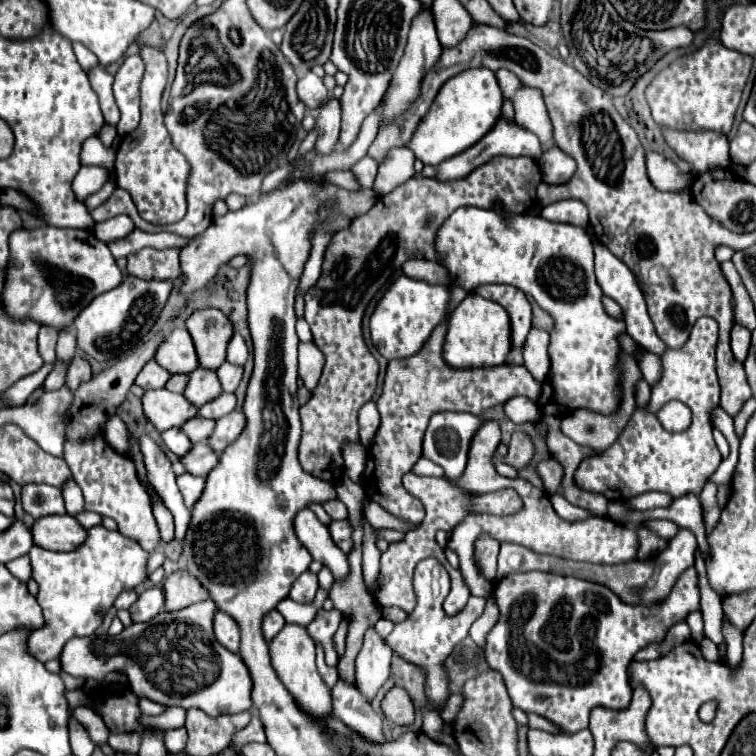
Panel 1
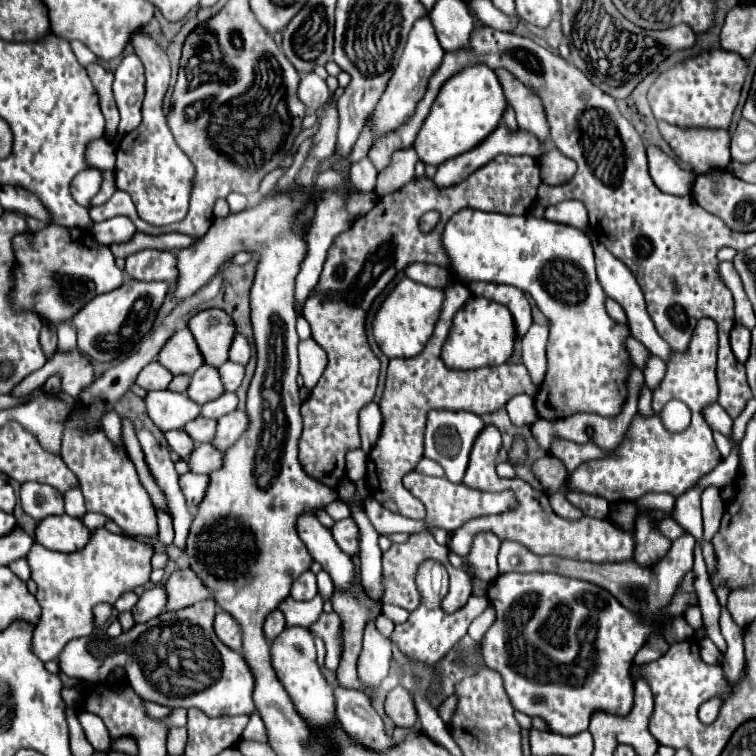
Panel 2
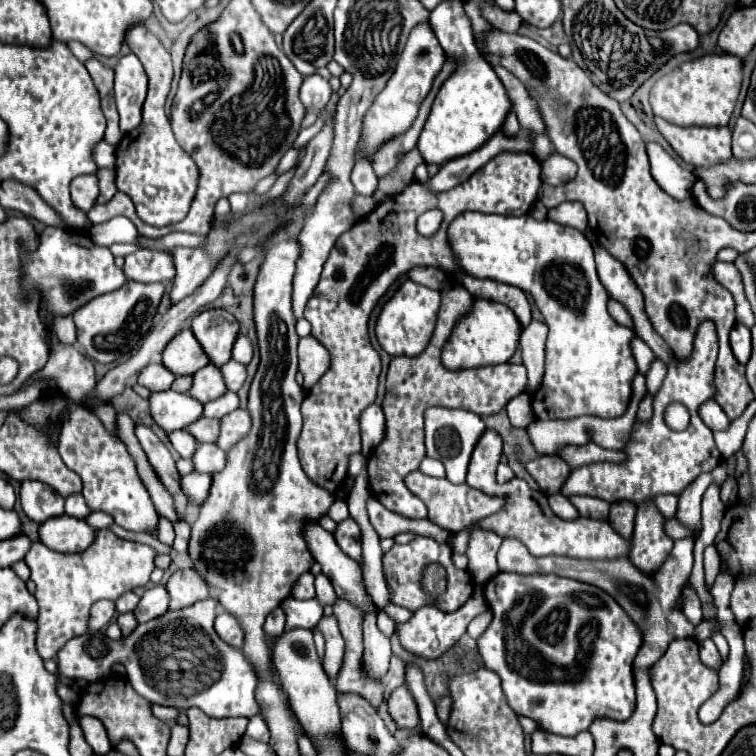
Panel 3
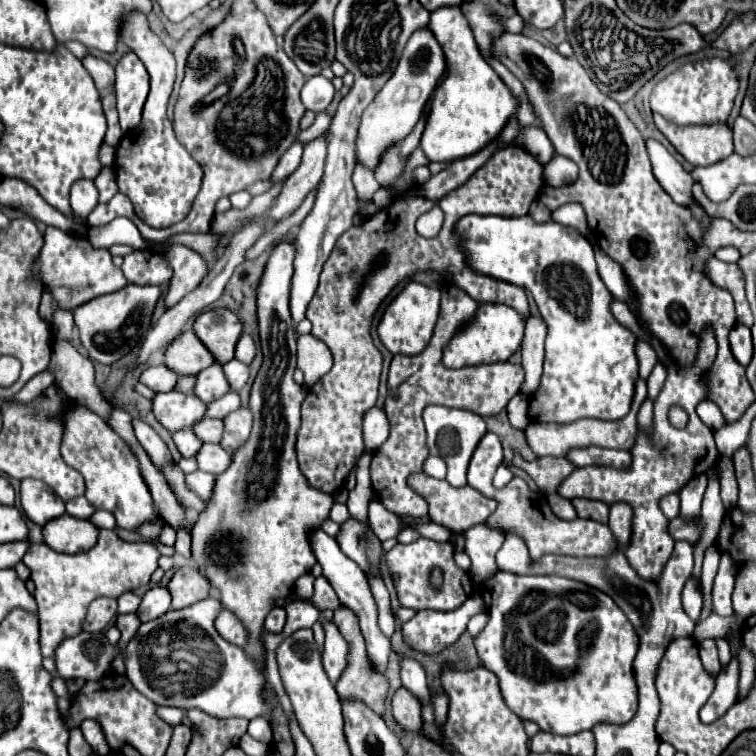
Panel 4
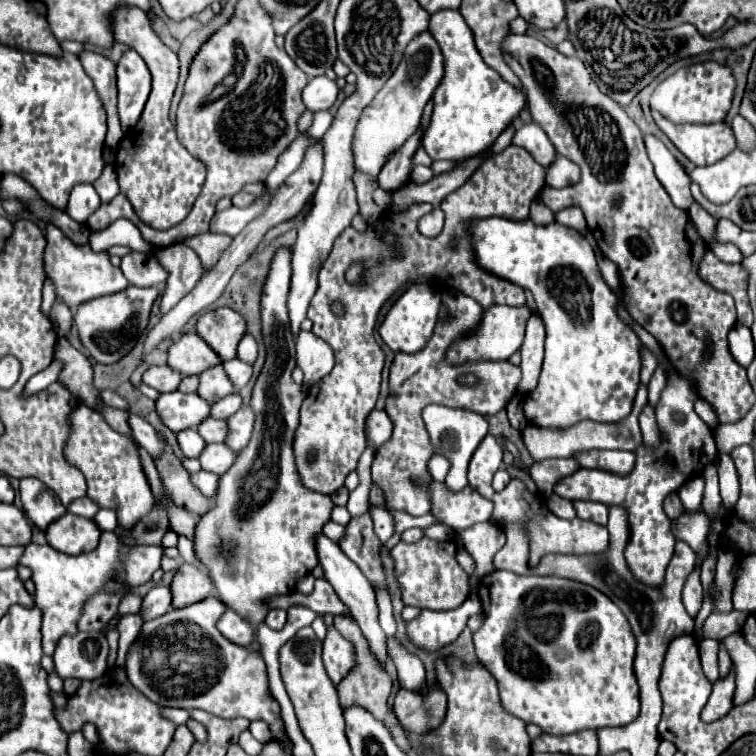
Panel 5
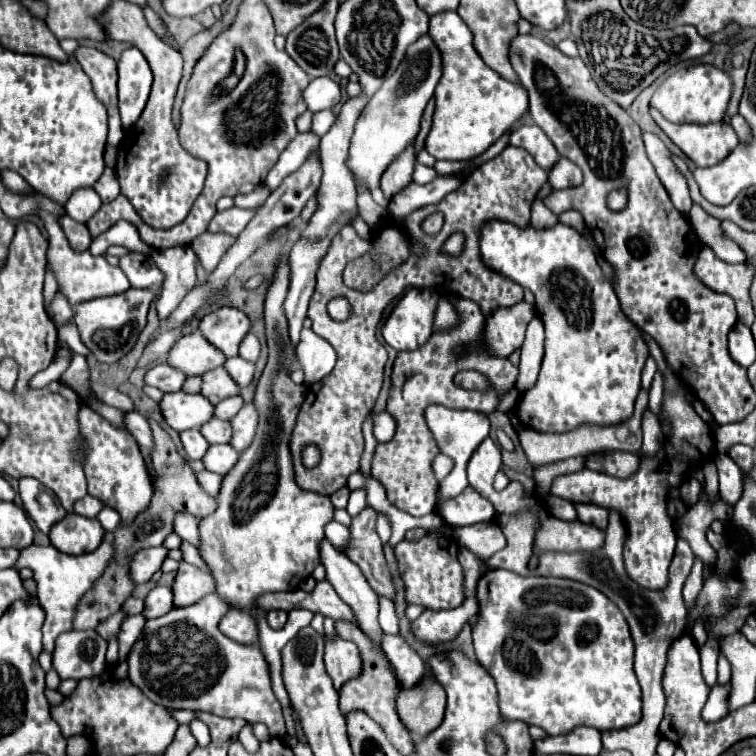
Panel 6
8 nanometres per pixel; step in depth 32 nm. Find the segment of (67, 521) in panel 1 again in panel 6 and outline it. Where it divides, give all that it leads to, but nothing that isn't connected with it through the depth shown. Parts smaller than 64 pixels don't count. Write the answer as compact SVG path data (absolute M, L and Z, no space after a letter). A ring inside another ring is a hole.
M68 514L50 530L52 546L66 554L92 552L104 540L104 528L96 518L82 518L78 514Z

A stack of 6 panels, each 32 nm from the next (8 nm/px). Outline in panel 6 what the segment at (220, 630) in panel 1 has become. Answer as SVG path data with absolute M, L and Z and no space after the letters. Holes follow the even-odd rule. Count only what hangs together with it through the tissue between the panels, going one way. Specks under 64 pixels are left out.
M230 610L220 622L220 630L240 644L254 644L258 640L258 620L244 610Z

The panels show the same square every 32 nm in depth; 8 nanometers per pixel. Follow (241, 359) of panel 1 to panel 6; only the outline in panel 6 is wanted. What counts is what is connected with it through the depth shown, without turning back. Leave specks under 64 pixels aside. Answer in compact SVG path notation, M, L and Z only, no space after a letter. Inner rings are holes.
M248 334L242 344L240 344L240 356L244 360L250 360L250 362L256 362L258 356L260 356L260 342L254 334Z

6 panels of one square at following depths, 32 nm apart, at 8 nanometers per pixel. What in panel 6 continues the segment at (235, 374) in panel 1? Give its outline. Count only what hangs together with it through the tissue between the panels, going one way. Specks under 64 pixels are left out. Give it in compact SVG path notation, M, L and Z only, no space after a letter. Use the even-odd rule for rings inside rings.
M236 356L232 360L226 360L224 368L238 382L240 388L248 386L252 382L252 378L254 378L254 364L248 362L248 360L244 360L244 358L240 358L240 356Z

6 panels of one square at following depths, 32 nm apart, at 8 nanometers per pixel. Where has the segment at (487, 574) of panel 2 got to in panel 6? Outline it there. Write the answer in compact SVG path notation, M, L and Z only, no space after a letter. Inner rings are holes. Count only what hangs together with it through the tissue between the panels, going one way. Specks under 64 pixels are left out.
M494 520L480 522L474 526L454 528L453 536L459 546L470 548L482 560L482 572L488 570L486 560L506 544L504 534L494 524Z

